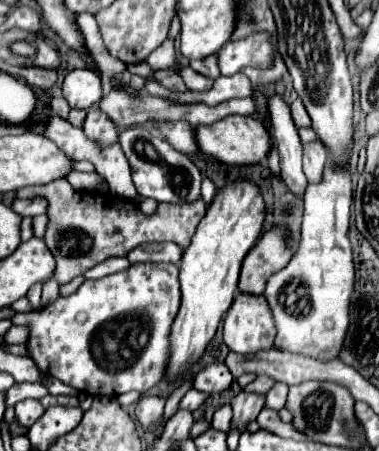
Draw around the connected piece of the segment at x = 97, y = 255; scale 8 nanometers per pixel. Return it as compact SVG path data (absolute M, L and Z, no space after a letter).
M65 179L51 181L51 185L37 185L35 189L21 189L19 199L29 199L35 195L43 195L49 201L49 225L45 233L45 243L53 253L57 267L55 279L59 283L69 283L73 277L83 275L87 269L105 261L107 257L125 257L133 247L151 241L173 241L179 247L187 247L199 221L205 215L205 203L199 201L183 203L183 205L167 205L159 203L153 215L145 215L135 201L127 201L123 197L111 193L81 193L75 191Z

